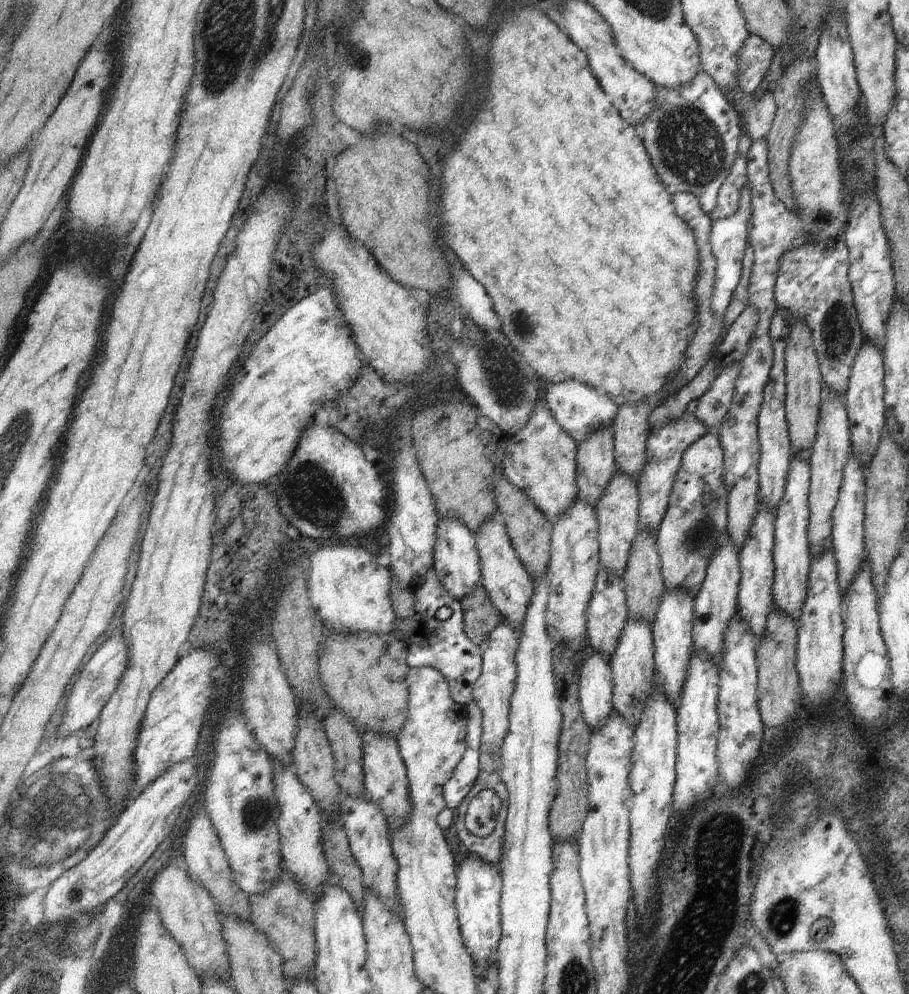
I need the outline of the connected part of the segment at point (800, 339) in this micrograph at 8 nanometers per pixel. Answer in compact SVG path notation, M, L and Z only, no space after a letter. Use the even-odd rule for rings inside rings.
M795 319L789 324L789 334L784 350L784 413L788 430L791 456L802 457L807 462L816 435L818 406L823 395L818 362L809 329Z

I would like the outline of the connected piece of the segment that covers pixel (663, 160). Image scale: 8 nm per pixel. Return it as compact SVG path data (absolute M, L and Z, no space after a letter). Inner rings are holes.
M701 69L683 88L659 86L658 94L654 112L643 124L634 126L646 145L651 164L672 196L690 193L701 202L705 213L714 212L722 185L729 179L739 157L743 120L737 120L717 82Z

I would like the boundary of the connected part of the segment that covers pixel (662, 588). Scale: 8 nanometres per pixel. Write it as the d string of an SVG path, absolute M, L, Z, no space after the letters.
M640 531L630 552L626 573L623 576L628 601L628 612L633 619L649 621L651 626L656 621L657 611L666 595L666 580L662 571L662 556L658 551L657 532Z

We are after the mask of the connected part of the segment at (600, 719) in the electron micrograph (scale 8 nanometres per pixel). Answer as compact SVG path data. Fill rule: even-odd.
M589 648L579 673L583 714L590 730L598 731L616 712L612 668L603 654Z

